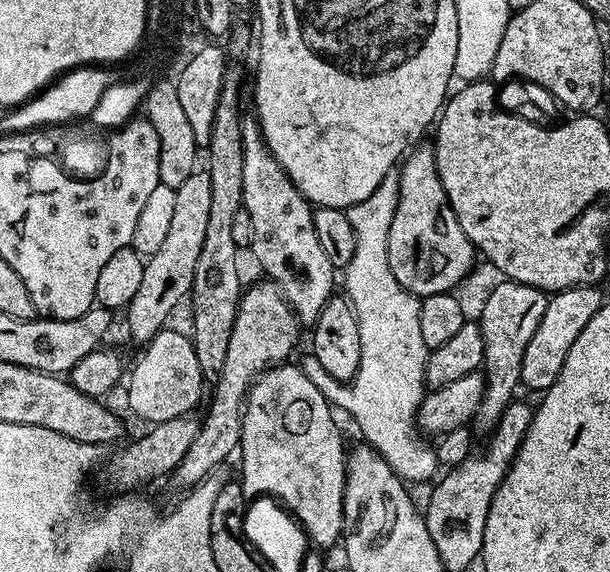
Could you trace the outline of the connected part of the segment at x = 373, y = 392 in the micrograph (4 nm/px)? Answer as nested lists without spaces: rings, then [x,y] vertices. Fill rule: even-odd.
[[[393,171],[374,187],[373,193],[362,199],[362,203],[349,205],[346,210],[350,227],[354,227],[356,246],[354,259],[350,259],[347,269],[343,270],[342,285],[344,281],[343,292],[352,302],[358,319],[362,359],[350,382],[352,390],[344,397],[344,409],[356,420],[364,436],[361,438],[380,452],[399,477],[408,483],[431,482],[438,470],[436,451],[424,442],[427,440],[416,423],[416,413],[426,392],[424,376],[430,352],[422,340],[418,320],[421,298],[406,291],[402,283],[394,279],[388,254],[390,223],[394,223],[399,190],[400,175]]]

